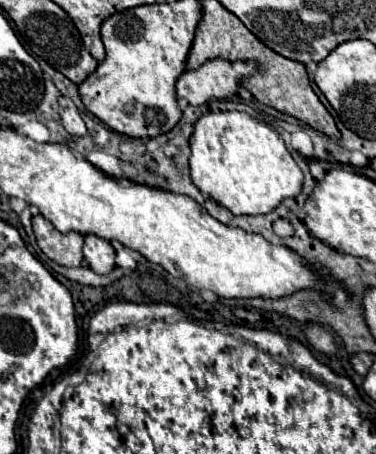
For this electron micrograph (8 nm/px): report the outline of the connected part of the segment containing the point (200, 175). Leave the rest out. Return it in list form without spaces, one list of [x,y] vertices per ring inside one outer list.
[[[209,112],[203,114],[195,122],[195,132],[189,140],[191,144],[191,178],[195,186],[211,196],[215,202],[231,210],[235,216],[239,214],[267,214],[275,210],[285,198],[293,198],[301,192],[303,172],[299,170],[293,156],[287,152],[283,138],[265,122],[251,118],[247,112]]]

